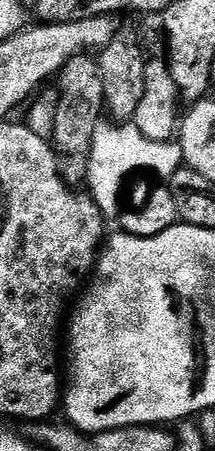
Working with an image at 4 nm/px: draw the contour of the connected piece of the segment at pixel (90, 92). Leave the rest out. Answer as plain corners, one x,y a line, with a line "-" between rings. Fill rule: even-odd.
90,53
73,56
57,75
59,98
55,109
53,145
59,155
59,171
73,188
79,188
87,181
87,169
97,128
105,118
105,80
101,80
98,57

